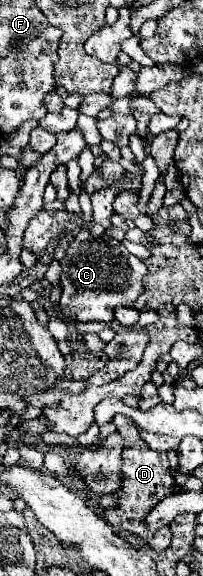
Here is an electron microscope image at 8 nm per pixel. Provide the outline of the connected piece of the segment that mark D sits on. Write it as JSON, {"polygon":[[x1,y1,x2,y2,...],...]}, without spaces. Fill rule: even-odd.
{"polygon":[[116,415,114,423,118,427,118,433,124,437,124,467,122,467,122,489,116,493,118,499,118,509,106,509,104,519,106,523,110,523,114,527,114,531,128,531,134,533,138,537,142,537,152,549,156,551,164,551,170,543,170,529,160,529,156,533,148,531,144,523,144,515,150,511,150,507,154,507,160,499,168,497,174,493,174,477,172,473,168,473,168,457,166,453,160,451,152,451,148,445,144,445,144,441,138,435,138,427,132,423,132,419,124,417,124,415]]}

